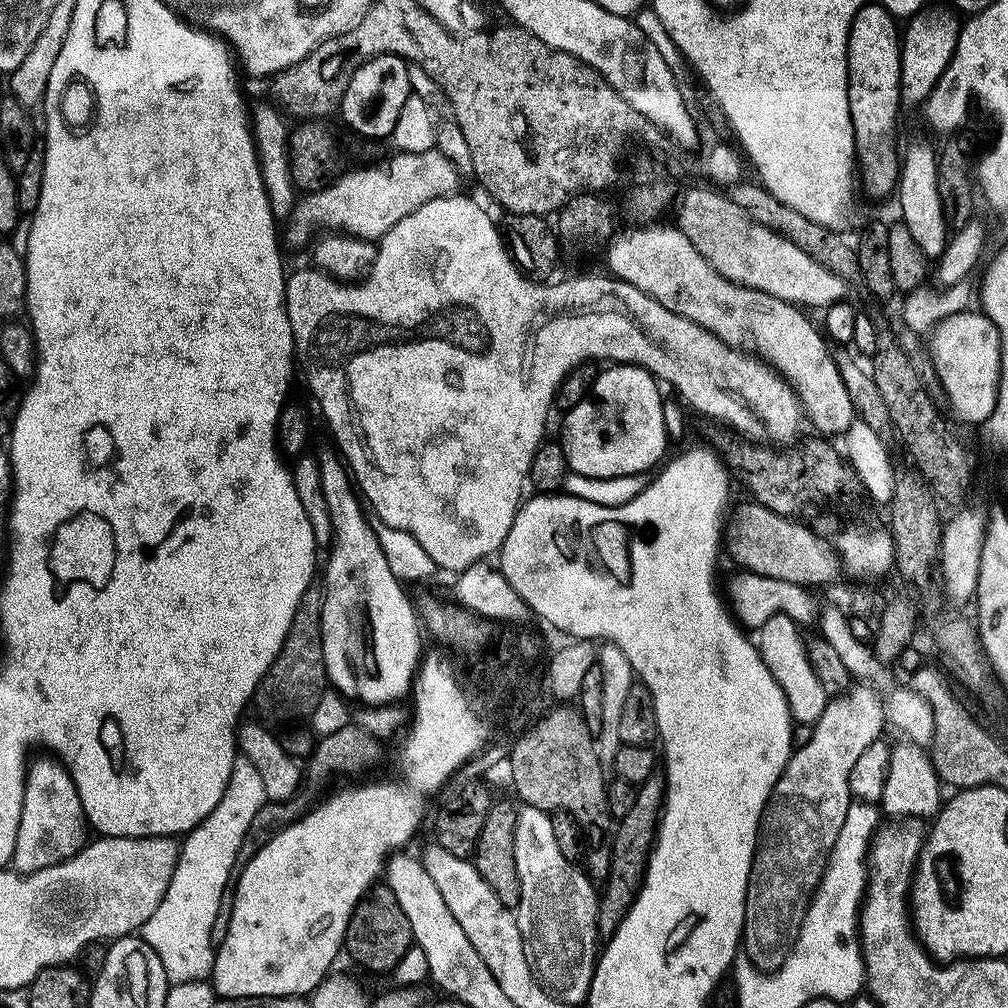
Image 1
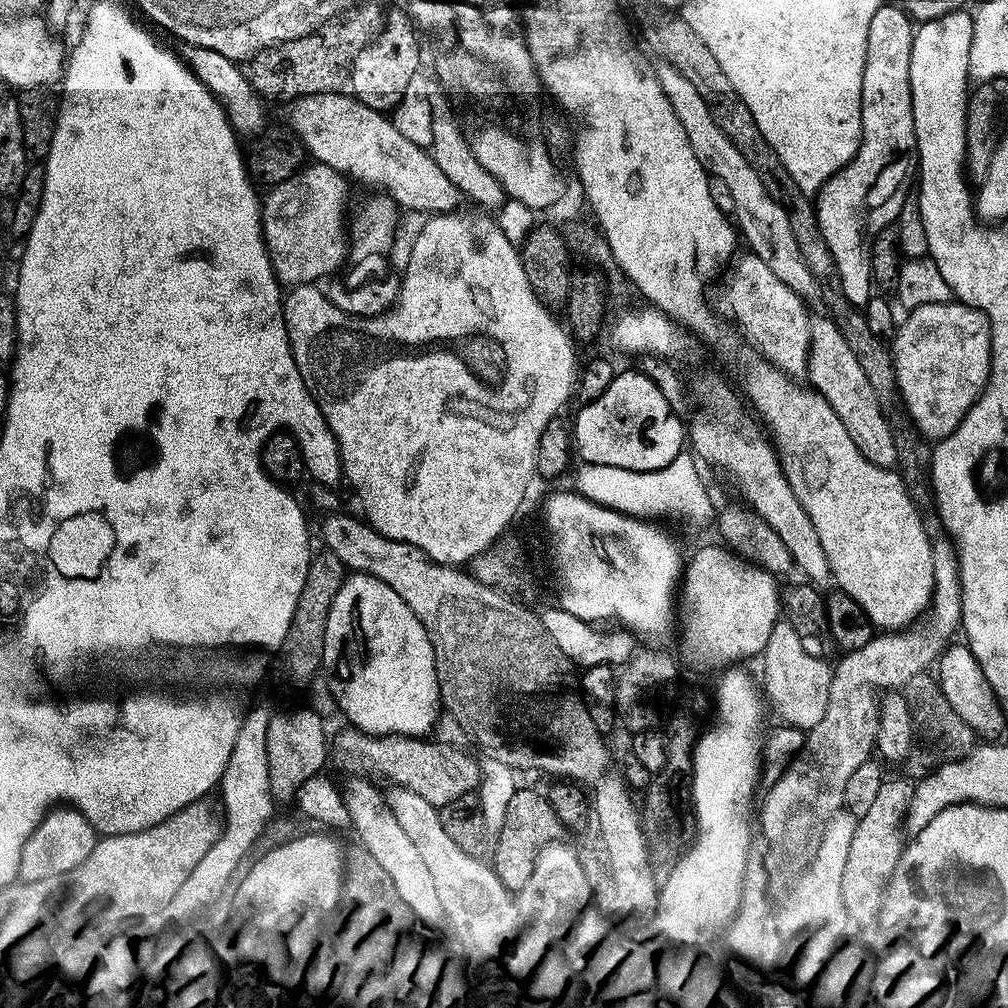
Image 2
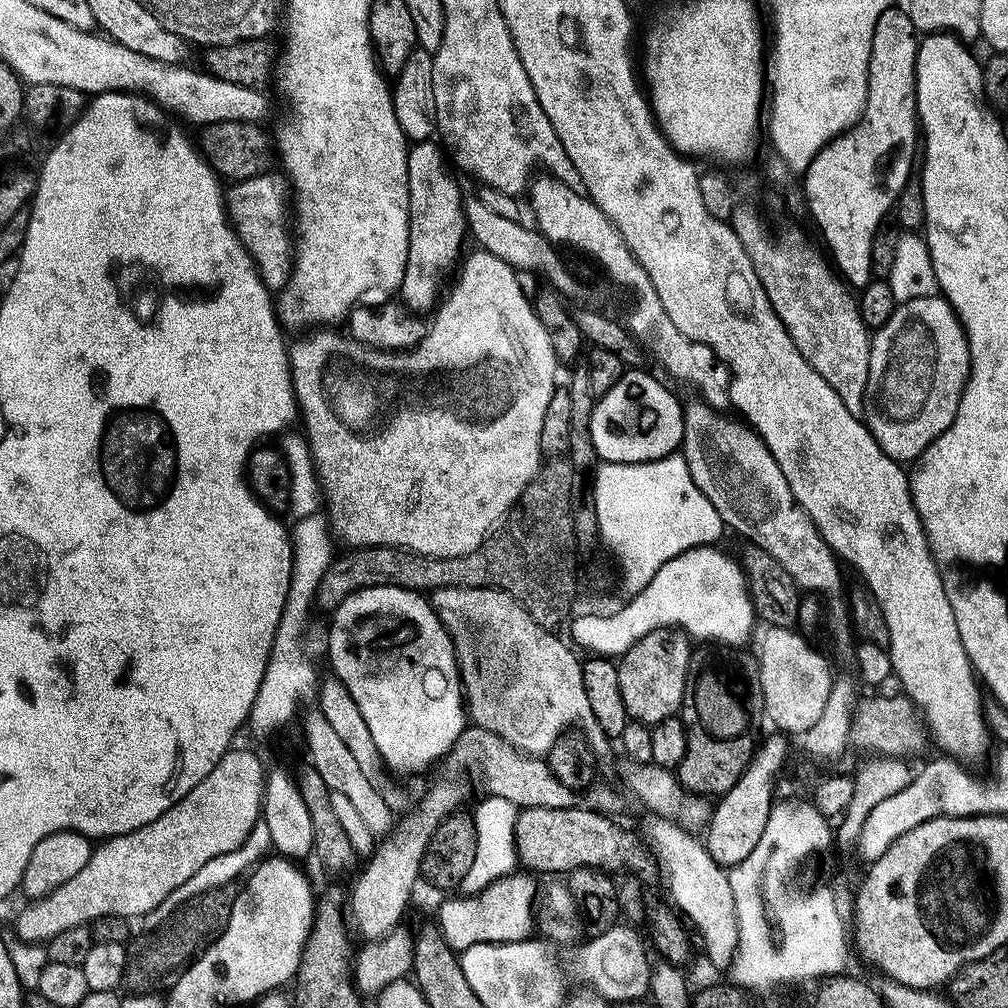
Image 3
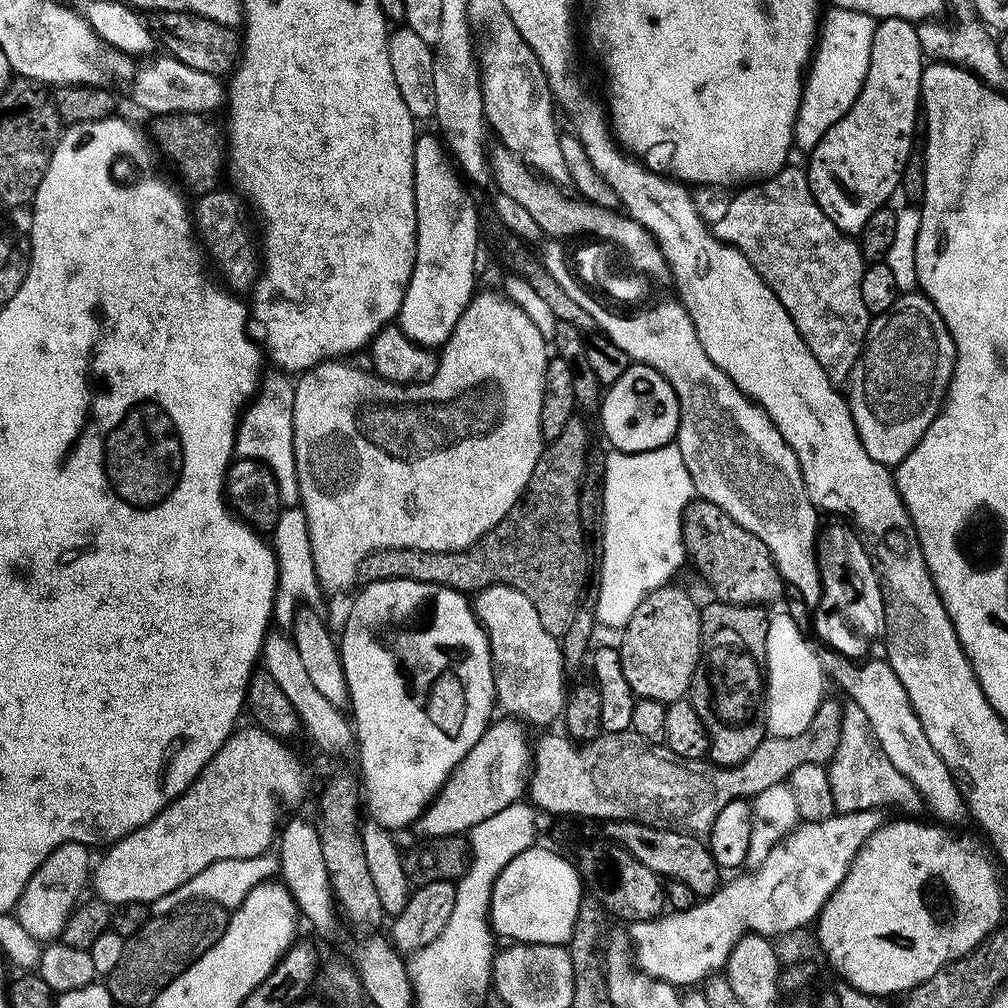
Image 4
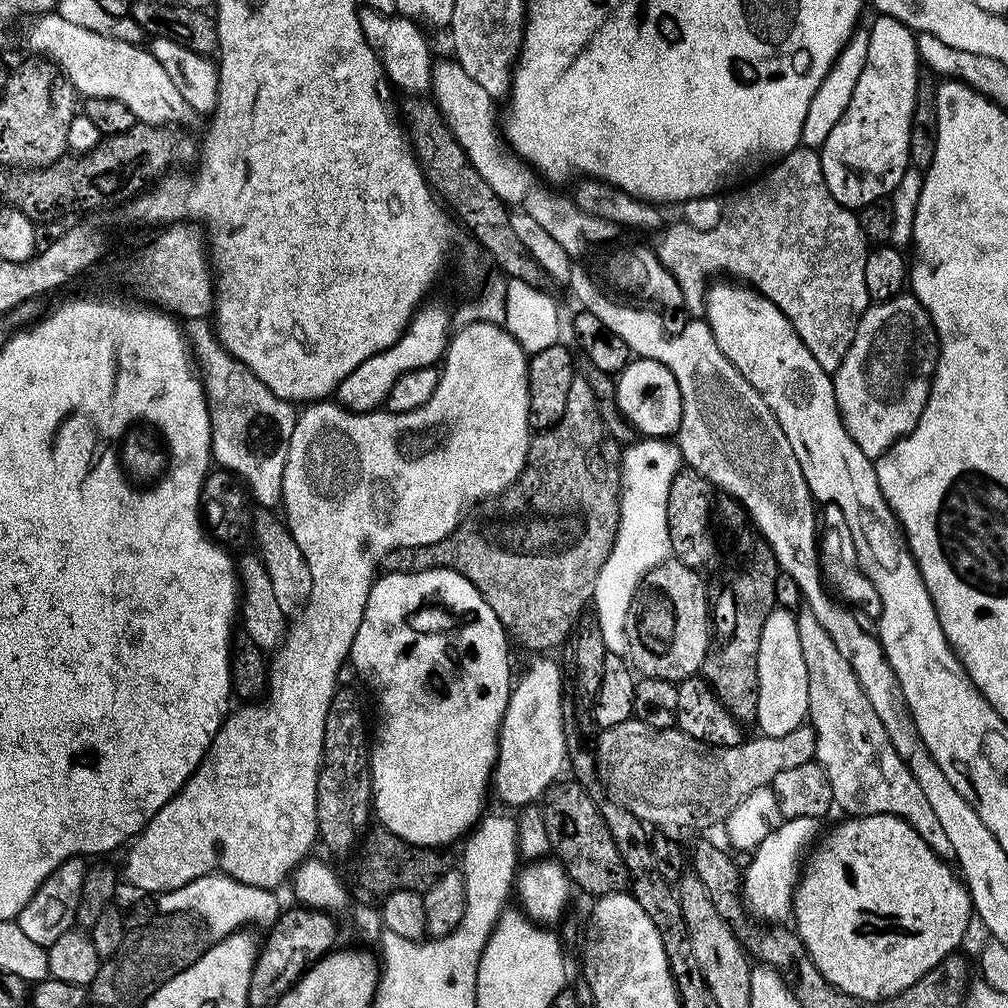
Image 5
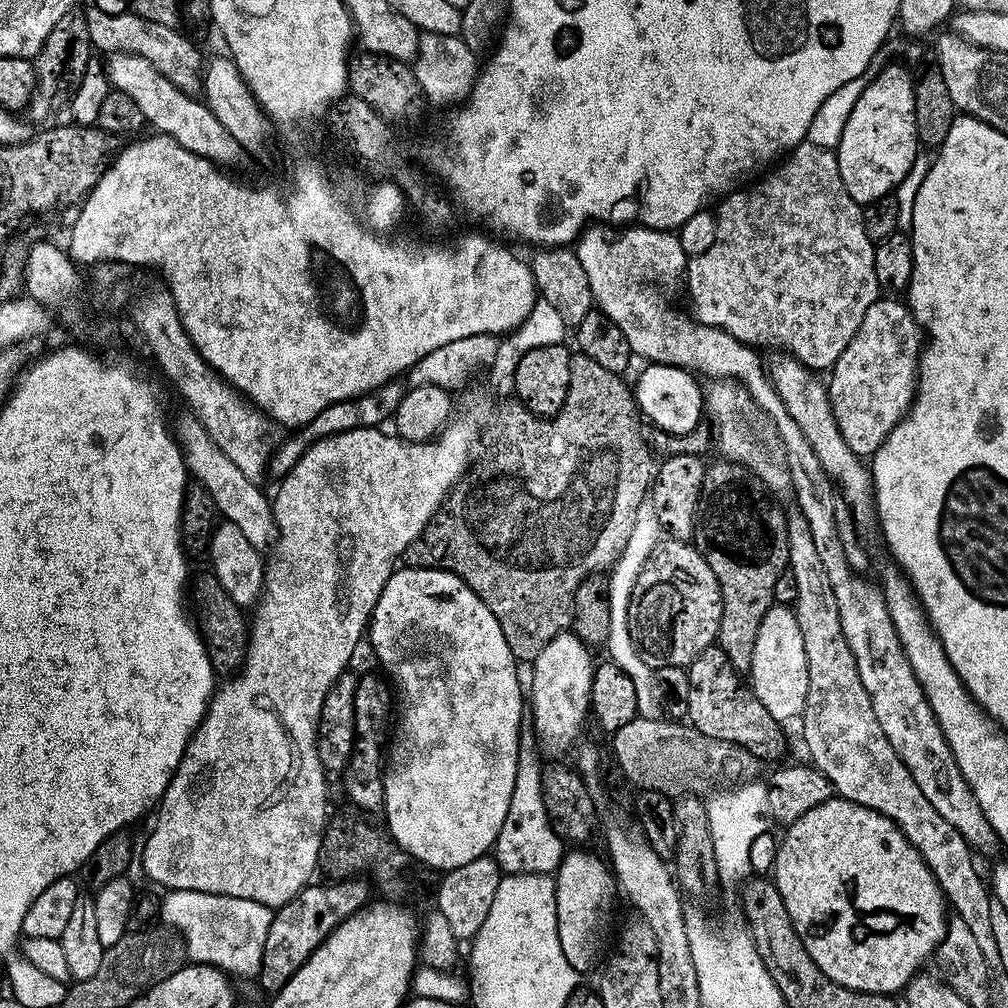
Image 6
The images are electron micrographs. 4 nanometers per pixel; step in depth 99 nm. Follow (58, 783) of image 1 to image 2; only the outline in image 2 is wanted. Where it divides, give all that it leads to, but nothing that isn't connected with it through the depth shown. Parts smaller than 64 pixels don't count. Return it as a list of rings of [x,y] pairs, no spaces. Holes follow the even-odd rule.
[[[56,806],[45,813],[42,822],[34,833],[26,840],[22,848],[22,858],[19,859],[19,879],[29,884],[41,881],[42,878],[57,877],[77,868],[89,857],[90,851],[99,840],[99,835],[93,824],[71,806]]]

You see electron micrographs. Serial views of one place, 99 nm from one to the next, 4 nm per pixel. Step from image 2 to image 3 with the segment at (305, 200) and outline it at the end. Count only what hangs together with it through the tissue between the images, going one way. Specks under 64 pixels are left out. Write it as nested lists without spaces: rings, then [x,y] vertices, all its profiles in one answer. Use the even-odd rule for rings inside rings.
[[[269,170],[259,176],[235,181],[227,189],[224,206],[228,221],[252,256],[262,282],[269,290],[285,288],[292,273],[294,232],[290,227],[290,184],[283,175]]]

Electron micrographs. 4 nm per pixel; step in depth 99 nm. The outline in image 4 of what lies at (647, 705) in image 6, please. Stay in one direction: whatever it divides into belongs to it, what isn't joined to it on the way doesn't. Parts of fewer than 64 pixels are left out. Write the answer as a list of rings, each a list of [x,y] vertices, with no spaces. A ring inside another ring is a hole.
[[[675,442],[664,444],[661,448],[655,448],[649,452],[617,452],[609,451],[609,456],[602,460],[602,487],[604,489],[604,553],[602,554],[602,566],[600,567],[600,589],[598,590],[598,602],[596,603],[596,619],[601,625],[608,628],[622,630],[630,622],[634,610],[642,602],[642,598],[649,596],[654,590],[665,587],[668,580],[683,564],[686,564],[684,550],[684,513],[694,499],[694,489],[690,470],[686,470],[686,462],[682,462],[682,450]]]

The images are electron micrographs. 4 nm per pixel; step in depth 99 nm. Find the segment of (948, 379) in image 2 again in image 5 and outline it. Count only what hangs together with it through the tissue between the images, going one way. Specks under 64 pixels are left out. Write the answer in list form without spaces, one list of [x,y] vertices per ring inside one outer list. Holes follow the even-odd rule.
[[[901,294],[892,300],[869,303],[843,364],[832,376],[840,417],[844,419],[850,438],[858,442],[858,450],[862,450],[862,454],[879,458],[893,444],[915,430],[932,389],[932,375],[936,373],[936,359],[939,357],[940,342],[936,338],[936,327],[932,325],[928,311],[915,296]]]

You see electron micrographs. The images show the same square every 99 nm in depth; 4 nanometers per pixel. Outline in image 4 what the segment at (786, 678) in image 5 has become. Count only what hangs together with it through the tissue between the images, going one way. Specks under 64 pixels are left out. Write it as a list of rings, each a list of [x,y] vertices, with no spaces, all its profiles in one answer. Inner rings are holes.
[[[780,610],[780,613],[769,615],[768,629],[766,630],[766,658],[762,661],[766,669],[766,722],[769,733],[782,738],[792,738],[794,735],[802,733],[809,726],[814,718],[819,704],[825,700],[824,682],[826,683],[826,673],[821,653],[812,649],[812,644],[807,640],[805,629],[799,628],[794,622],[794,618],[788,616],[787,611]]]

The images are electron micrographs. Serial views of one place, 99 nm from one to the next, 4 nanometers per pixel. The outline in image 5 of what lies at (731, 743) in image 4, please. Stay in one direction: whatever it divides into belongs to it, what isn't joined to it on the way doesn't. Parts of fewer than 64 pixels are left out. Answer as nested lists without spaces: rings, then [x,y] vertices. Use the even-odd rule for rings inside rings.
[[[724,498],[715,505],[714,512],[720,520],[736,535],[740,548],[744,551],[744,560],[748,565],[740,568],[732,576],[728,584],[728,601],[720,608],[720,613],[714,616],[714,631],[710,636],[708,657],[704,659],[702,669],[703,679],[708,681],[712,692],[726,706],[726,710],[738,722],[755,721],[758,710],[758,642],[762,642],[762,626],[766,626],[766,618],[770,618],[772,611],[778,606],[775,598],[775,580],[778,573],[776,560],[772,557],[771,550],[763,539],[758,538],[757,533],[751,527],[744,528],[749,523],[748,514],[737,500]]]

